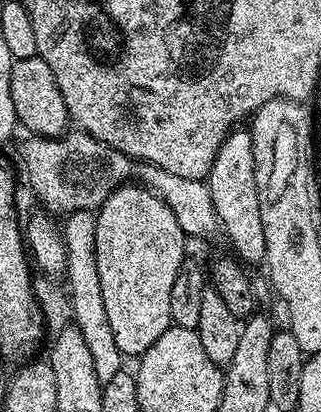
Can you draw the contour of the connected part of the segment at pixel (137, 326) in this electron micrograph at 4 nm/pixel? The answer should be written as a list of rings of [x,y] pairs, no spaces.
[[[139,183],[122,184],[112,195],[108,195],[106,202],[96,210],[94,222],[96,271],[100,271],[100,292],[104,295],[108,323],[112,326],[116,347],[120,347],[123,358],[138,359],[172,324],[172,286],[176,280],[176,273],[188,259],[188,236],[176,221],[172,207],[158,198],[153,190]]]

